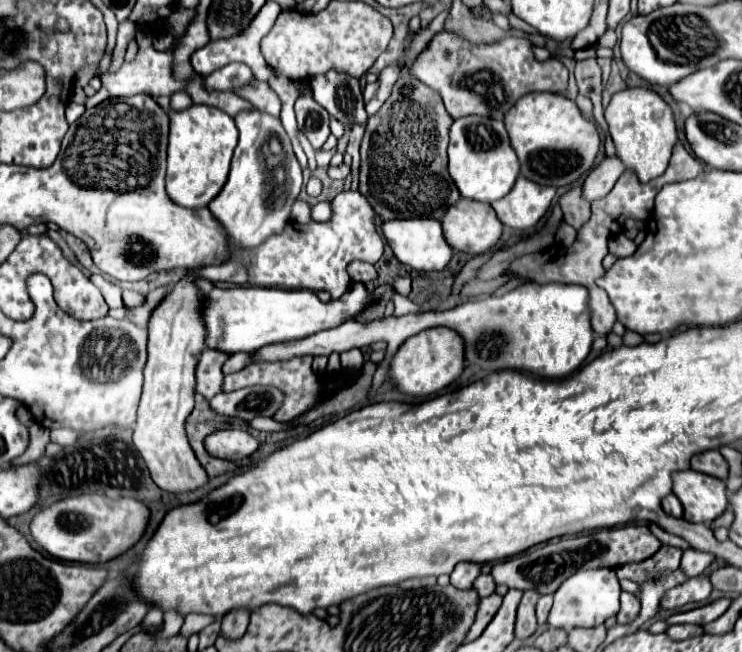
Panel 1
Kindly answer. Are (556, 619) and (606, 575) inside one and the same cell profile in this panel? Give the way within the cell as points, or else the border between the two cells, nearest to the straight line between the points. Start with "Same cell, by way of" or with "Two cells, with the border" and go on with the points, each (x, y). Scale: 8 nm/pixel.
Same cell, by way of (556, 612), (597, 577)

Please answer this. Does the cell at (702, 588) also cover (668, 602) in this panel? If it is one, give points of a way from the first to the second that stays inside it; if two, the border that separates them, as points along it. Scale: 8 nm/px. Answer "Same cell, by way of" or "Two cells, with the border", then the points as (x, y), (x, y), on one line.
Same cell, by way of (678, 590)

